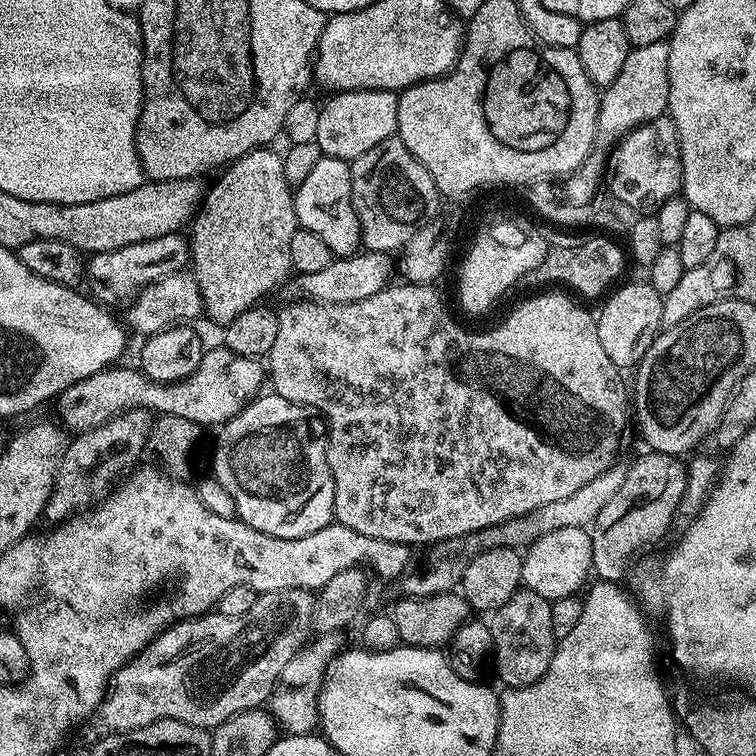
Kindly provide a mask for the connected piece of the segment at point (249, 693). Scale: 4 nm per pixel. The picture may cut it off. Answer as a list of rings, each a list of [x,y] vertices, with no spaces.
[[[278,590],[277,592],[261,592],[257,595],[254,607],[249,610],[245,616],[238,618],[230,618],[230,614],[222,614],[215,610],[203,615],[194,616],[187,620],[181,620],[173,623],[164,629],[148,647],[143,648],[134,659],[129,660],[127,664],[116,671],[116,675],[108,683],[108,691],[104,694],[104,701],[95,710],[94,720],[100,723],[100,732],[111,734],[114,732],[129,732],[130,730],[138,730],[142,726],[150,726],[159,720],[177,720],[178,722],[186,722],[190,726],[198,726],[205,730],[217,728],[222,722],[226,722],[230,718],[234,718],[234,714],[242,714],[251,708],[258,708],[267,705],[268,697],[271,696],[274,686],[278,682],[278,678],[282,674],[282,670],[286,666],[286,662],[290,662],[290,658],[294,658],[294,654],[298,649],[303,648],[309,639],[312,629],[312,608],[314,596],[313,593],[306,590]]]

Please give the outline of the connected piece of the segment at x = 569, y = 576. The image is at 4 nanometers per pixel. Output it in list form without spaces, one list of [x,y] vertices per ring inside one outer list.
[[[566,526],[562,530],[550,530],[550,534],[542,534],[527,545],[523,557],[523,587],[534,594],[542,594],[542,598],[551,601],[577,595],[589,583],[588,576],[593,575],[592,533],[588,528],[574,526]]]

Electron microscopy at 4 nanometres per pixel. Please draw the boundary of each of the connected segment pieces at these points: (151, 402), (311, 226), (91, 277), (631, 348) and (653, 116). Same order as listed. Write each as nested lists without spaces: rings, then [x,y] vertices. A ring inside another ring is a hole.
[[[223,346],[209,347],[202,362],[198,362],[198,370],[172,384],[159,384],[136,366],[120,367],[103,368],[98,374],[90,374],[90,378],[82,378],[82,382],[70,386],[56,397],[56,416],[69,433],[90,432],[135,408],[147,408],[153,414],[190,418],[190,422],[201,426],[223,426],[251,404],[263,389],[260,387],[266,384],[266,368],[259,359],[236,356]]]
[[[321,155],[306,182],[295,185],[294,199],[297,225],[318,234],[318,238],[330,246],[333,257],[355,256],[361,251],[360,223],[352,201],[352,169],[349,161]]]
[[[171,232],[162,238],[150,238],[146,242],[134,242],[134,246],[122,246],[122,250],[97,252],[86,260],[87,291],[99,303],[127,305],[136,299],[144,288],[156,284],[175,272],[185,271],[190,264],[190,252],[180,232]]]
[[[647,282],[623,284],[621,283],[603,301],[603,303],[605,302],[604,309],[598,312],[596,325],[598,326],[598,338],[602,341],[602,347],[605,348],[607,356],[610,357],[610,362],[614,362],[614,366],[618,366],[621,370],[632,370],[639,365],[646,350],[650,350],[654,338],[662,331],[664,297],[658,290],[654,290],[652,284]]]
[[[668,40],[653,42],[651,46],[632,48],[618,73],[618,78],[603,89],[600,97],[600,113],[597,129],[611,138],[619,138],[639,124],[656,120],[665,115],[670,102],[670,50]]]

